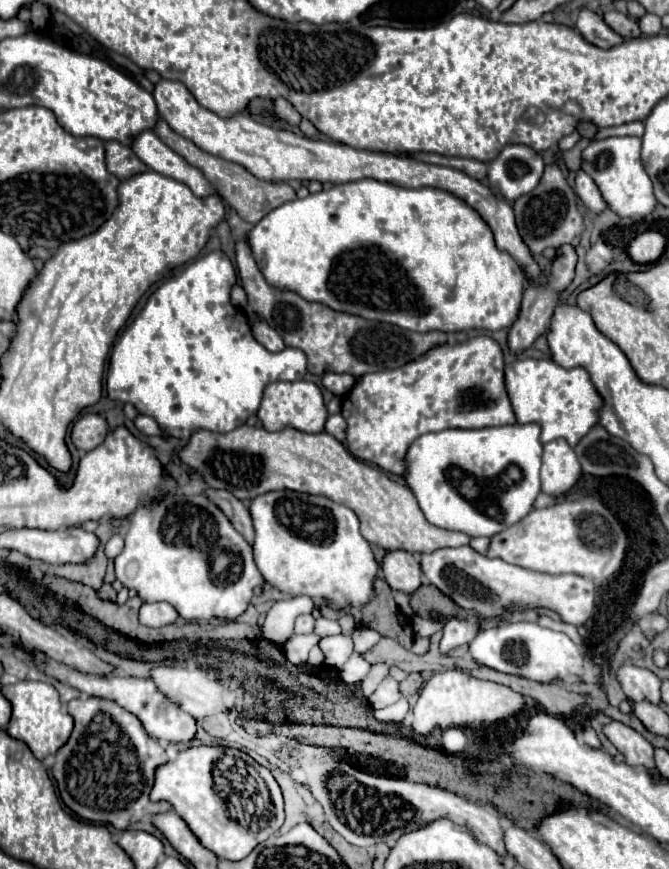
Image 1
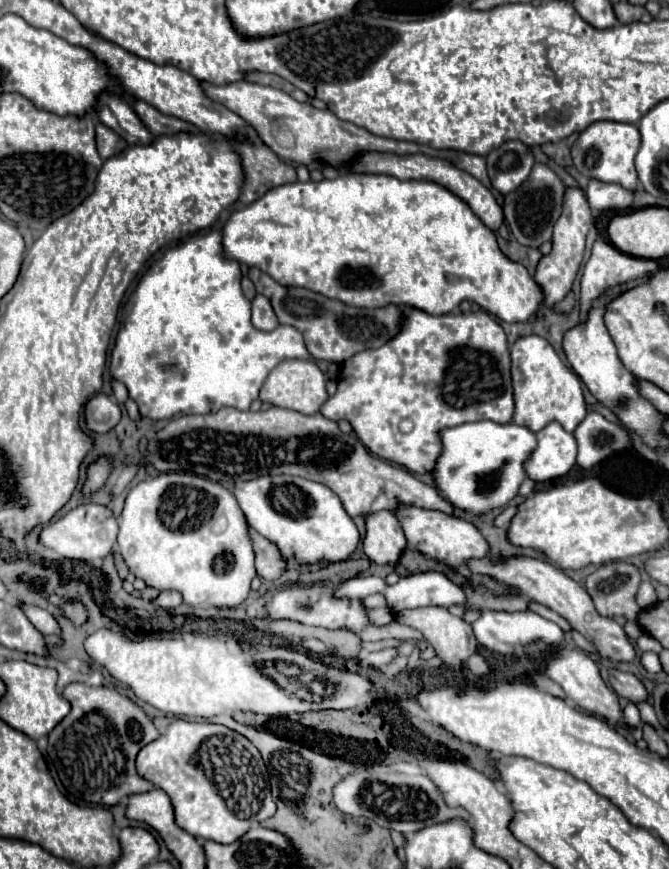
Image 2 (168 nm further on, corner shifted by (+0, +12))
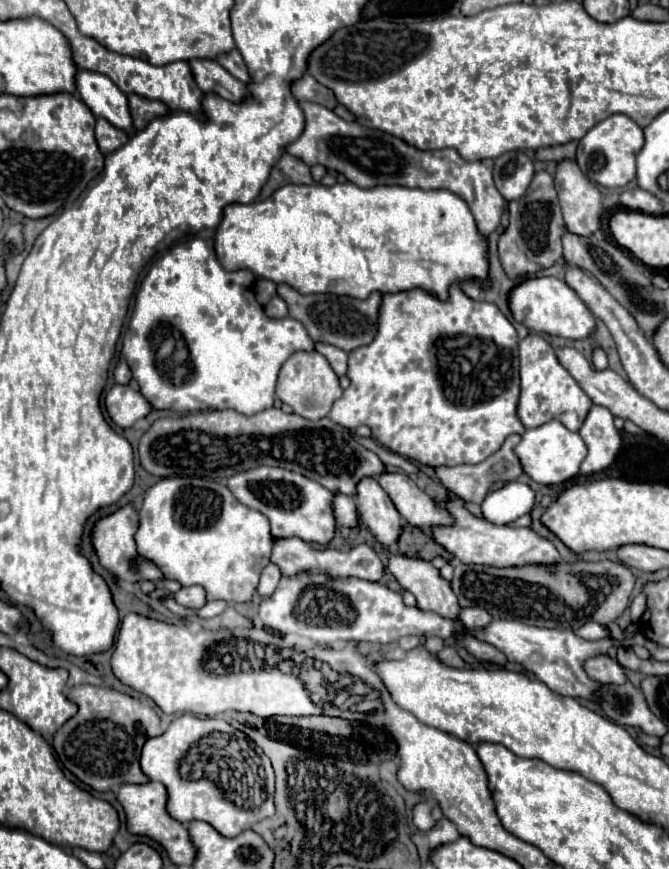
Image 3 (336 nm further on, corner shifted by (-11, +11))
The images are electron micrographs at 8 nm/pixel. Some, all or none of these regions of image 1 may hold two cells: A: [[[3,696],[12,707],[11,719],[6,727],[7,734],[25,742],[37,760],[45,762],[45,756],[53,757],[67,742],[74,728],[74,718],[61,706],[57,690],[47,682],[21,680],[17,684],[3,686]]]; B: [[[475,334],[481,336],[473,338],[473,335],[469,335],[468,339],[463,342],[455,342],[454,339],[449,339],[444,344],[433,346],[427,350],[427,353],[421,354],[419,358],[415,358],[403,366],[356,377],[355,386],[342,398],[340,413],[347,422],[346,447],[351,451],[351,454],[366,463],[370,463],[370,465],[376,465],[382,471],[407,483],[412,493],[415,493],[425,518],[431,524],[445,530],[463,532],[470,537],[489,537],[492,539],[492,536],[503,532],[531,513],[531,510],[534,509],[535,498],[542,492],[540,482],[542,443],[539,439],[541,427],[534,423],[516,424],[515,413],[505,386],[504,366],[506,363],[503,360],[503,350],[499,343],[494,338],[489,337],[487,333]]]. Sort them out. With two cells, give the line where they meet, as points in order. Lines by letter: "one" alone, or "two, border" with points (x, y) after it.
A: one
B: two, border (515, 424), (448, 428), (423, 433), (407, 448), (404, 458), (406, 473), (403, 480)

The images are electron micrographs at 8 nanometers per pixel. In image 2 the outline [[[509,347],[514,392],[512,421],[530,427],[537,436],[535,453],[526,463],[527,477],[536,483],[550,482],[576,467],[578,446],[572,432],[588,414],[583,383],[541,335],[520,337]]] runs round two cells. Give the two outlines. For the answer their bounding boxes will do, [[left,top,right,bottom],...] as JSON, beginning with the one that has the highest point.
[[510,335,588,432],[526,422,578,483]]

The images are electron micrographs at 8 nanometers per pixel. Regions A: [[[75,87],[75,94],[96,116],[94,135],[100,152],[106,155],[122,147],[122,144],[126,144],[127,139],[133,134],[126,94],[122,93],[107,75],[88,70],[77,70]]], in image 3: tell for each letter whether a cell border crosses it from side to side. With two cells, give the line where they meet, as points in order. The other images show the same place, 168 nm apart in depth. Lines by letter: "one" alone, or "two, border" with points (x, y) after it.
A: two, border (96, 118), (105, 118), (129, 135)

